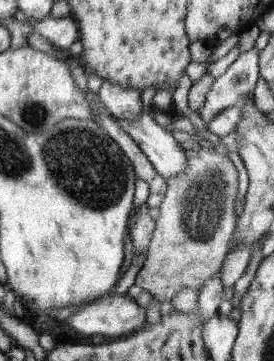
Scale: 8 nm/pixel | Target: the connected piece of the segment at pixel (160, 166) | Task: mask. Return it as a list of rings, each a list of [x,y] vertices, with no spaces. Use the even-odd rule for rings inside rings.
[[[151,88],[141,92],[143,110],[135,122],[123,122],[115,118],[113,122],[119,122],[119,128],[135,142],[135,146],[143,152],[143,156],[147,156],[155,172],[167,180],[171,176],[181,174],[187,168],[187,154],[175,142],[175,138],[161,126],[157,126],[155,120],[151,118],[153,96],[155,94]]]

